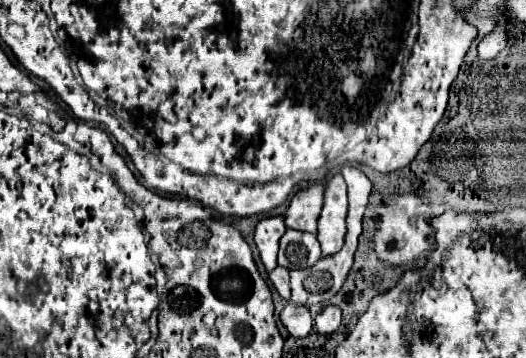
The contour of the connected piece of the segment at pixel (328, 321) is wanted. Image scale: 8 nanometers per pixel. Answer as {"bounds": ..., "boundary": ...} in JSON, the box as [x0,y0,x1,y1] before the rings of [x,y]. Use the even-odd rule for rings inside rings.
{"bounds":[315,305,341,335],"boundary":[[[337,305],[323,307],[315,317],[315,329],[323,335],[329,335],[329,333],[337,331],[339,325],[341,325],[341,309]]]}

